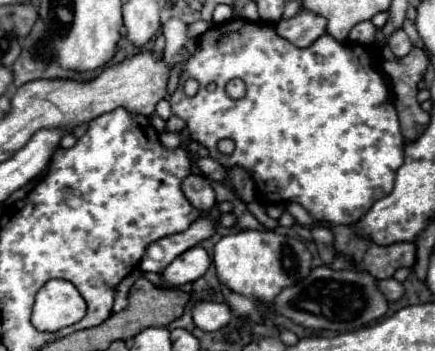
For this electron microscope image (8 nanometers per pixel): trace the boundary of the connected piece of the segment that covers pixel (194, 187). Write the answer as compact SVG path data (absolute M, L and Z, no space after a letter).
M188 175L182 181L182 193L202 213L208 213L214 207L214 189L204 175Z

